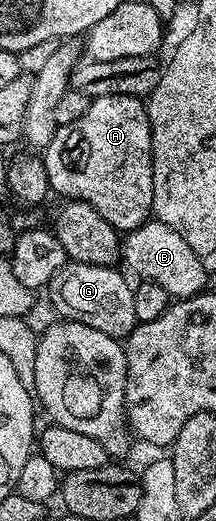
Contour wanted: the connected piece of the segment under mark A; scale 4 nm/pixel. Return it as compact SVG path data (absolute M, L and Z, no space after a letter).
M108 95L91 100L88 111L76 119L76 123L58 126L52 143L44 151L46 174L50 188L62 199L77 199L91 205L96 212L104 215L108 223L119 231L129 231L151 220L152 203L152 139L150 120L146 106L139 98L128 95Z

